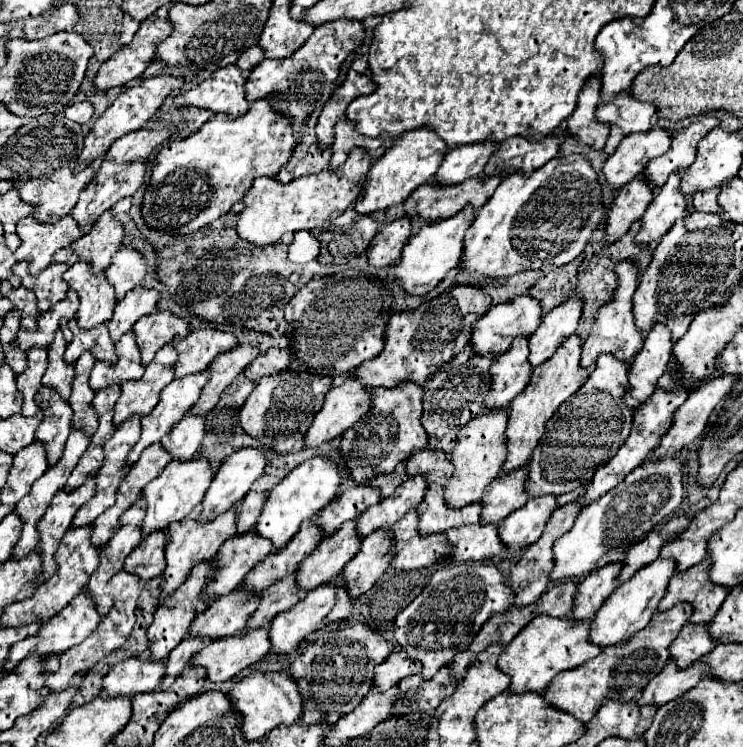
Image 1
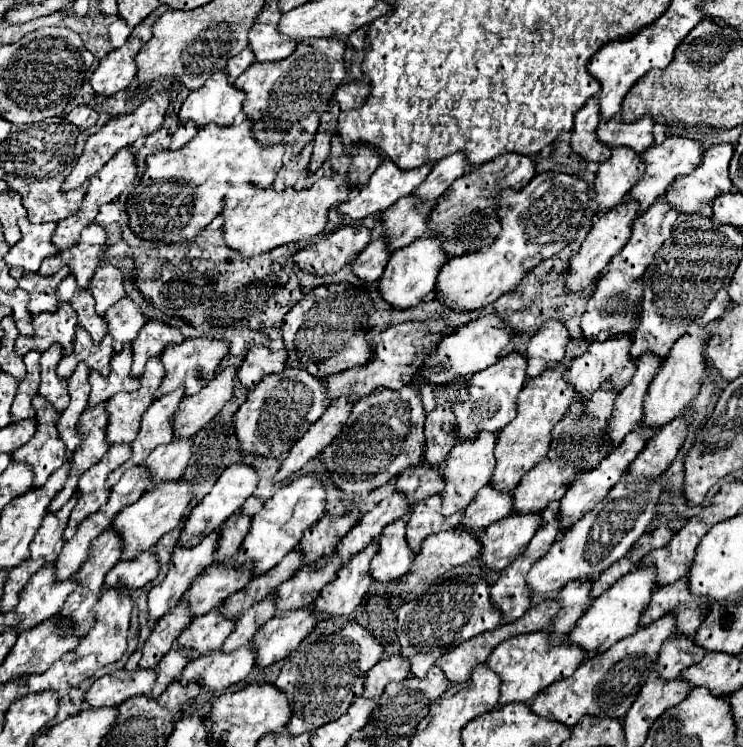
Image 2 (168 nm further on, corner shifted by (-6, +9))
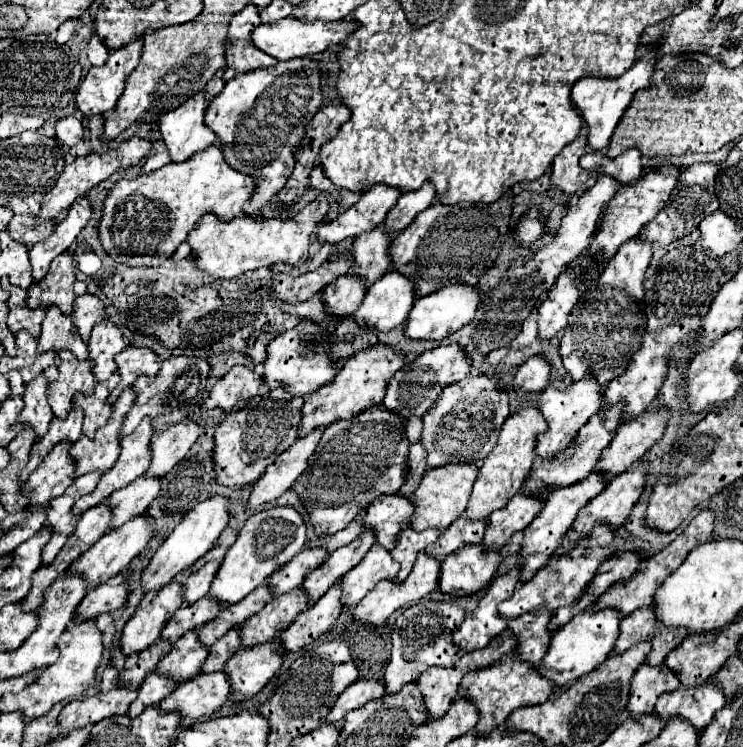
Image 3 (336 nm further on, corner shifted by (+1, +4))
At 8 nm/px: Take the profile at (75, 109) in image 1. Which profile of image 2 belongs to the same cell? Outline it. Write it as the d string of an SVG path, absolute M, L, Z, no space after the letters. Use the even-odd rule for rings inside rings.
M79 104L79 106L73 108L73 110L69 112L69 116L67 116L67 120L73 122L75 126L79 126L81 130L91 128L91 126L97 122L97 118L99 118L99 114L97 114L91 106L87 106L87 104Z

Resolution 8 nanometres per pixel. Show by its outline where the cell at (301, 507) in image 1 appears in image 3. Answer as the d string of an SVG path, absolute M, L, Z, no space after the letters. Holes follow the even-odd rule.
M272 507L268 511L260 511L252 515L240 529L234 545L228 549L212 581L208 597L212 601L218 601L222 607L238 603L248 593L252 593L258 585L264 585L274 571L278 571L282 565L292 561L292 557L302 551L304 541L306 541L306 525L296 509Z

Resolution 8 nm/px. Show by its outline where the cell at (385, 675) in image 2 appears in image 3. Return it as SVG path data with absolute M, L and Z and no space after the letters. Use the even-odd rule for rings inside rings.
M356 681L352 683L340 697L336 699L336 705L328 711L328 717L324 717L324 723L338 723L344 719L344 715L352 709L358 709L366 705L366 701L380 699L386 695L382 681Z

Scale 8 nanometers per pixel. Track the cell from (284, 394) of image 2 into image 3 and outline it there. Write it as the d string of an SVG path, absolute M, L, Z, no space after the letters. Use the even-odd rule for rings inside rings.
M274 389L248 401L244 409L230 413L214 431L212 461L218 485L236 489L256 483L264 475L266 467L298 439L302 403L302 397L294 397L284 389Z

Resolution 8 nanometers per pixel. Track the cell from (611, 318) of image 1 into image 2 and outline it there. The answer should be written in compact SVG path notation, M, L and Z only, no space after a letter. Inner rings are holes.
M621 334L621 336L611 336L603 342L591 342L587 352L577 356L569 370L565 372L565 378L575 386L577 394L581 394L583 398L589 398L603 380L611 380L615 384L617 390L623 390L623 386L631 380L631 376L635 374L635 368L637 368L637 360L631 358L629 354L629 348L631 348L631 334Z

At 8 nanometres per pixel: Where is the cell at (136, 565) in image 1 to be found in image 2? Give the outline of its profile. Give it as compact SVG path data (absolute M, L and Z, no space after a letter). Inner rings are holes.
M143 552L141 556L137 556L135 560L121 560L119 564L115 564L115 568L111 568L111 572L107 574L105 586L123 586L123 588L141 588L147 582L153 582L159 574L159 560L157 554L151 552Z

